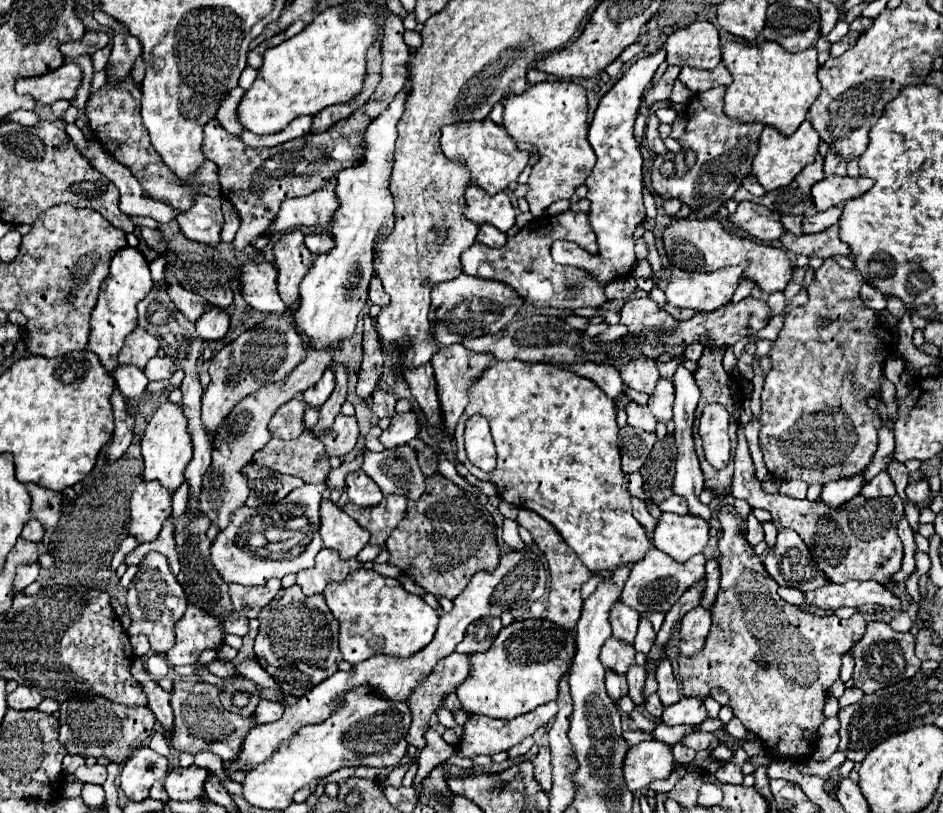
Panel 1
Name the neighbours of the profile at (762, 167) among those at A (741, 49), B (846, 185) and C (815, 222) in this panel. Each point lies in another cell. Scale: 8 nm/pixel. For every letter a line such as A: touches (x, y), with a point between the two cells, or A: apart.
A: touches (786, 135)
B: apart
C: apart

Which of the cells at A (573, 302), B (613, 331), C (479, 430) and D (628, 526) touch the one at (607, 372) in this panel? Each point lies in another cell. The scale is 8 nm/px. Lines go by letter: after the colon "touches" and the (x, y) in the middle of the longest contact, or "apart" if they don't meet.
A: apart
B: apart
C: apart
D: touches (589, 380)

